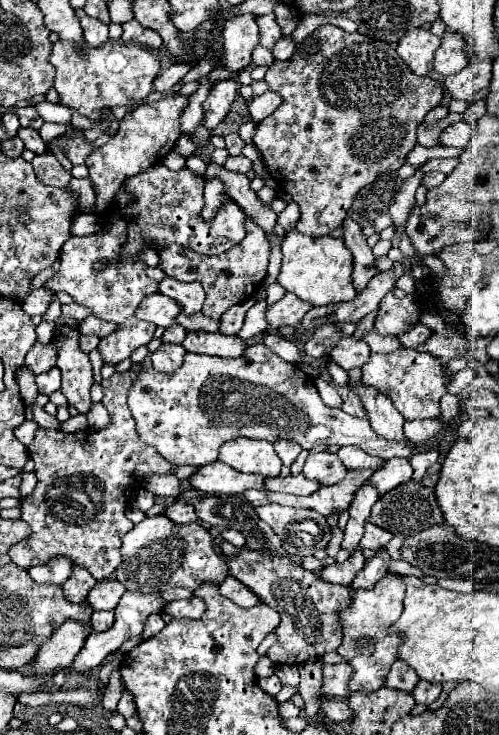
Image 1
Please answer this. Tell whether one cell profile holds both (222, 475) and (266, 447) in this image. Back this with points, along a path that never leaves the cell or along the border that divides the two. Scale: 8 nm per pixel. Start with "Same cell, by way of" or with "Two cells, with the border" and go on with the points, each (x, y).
Two cells, with the border (217, 461), (223, 462), (224, 464), (231, 466), (232, 468), (234, 468), (234, 470), (237, 470), (238, 472), (261, 474), (264, 477)

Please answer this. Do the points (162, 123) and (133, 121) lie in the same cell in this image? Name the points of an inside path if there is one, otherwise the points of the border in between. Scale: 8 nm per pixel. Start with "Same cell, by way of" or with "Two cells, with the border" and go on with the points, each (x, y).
Same cell, by way of (147, 125)

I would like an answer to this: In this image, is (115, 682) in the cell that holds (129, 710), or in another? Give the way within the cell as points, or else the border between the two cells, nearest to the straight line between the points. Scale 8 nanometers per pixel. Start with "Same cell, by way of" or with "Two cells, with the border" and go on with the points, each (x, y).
Two cells, with the border (117, 711), (118, 702), (122, 697), (123, 692), (126, 690)

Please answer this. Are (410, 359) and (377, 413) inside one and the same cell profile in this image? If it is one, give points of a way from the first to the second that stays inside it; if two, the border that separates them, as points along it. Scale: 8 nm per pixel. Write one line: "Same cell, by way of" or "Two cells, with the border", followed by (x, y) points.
Two cells, with the border (360, 380), (366, 386), (374, 387), (374, 390), (387, 394), (392, 399), (396, 410), (404, 416), (405, 421)

